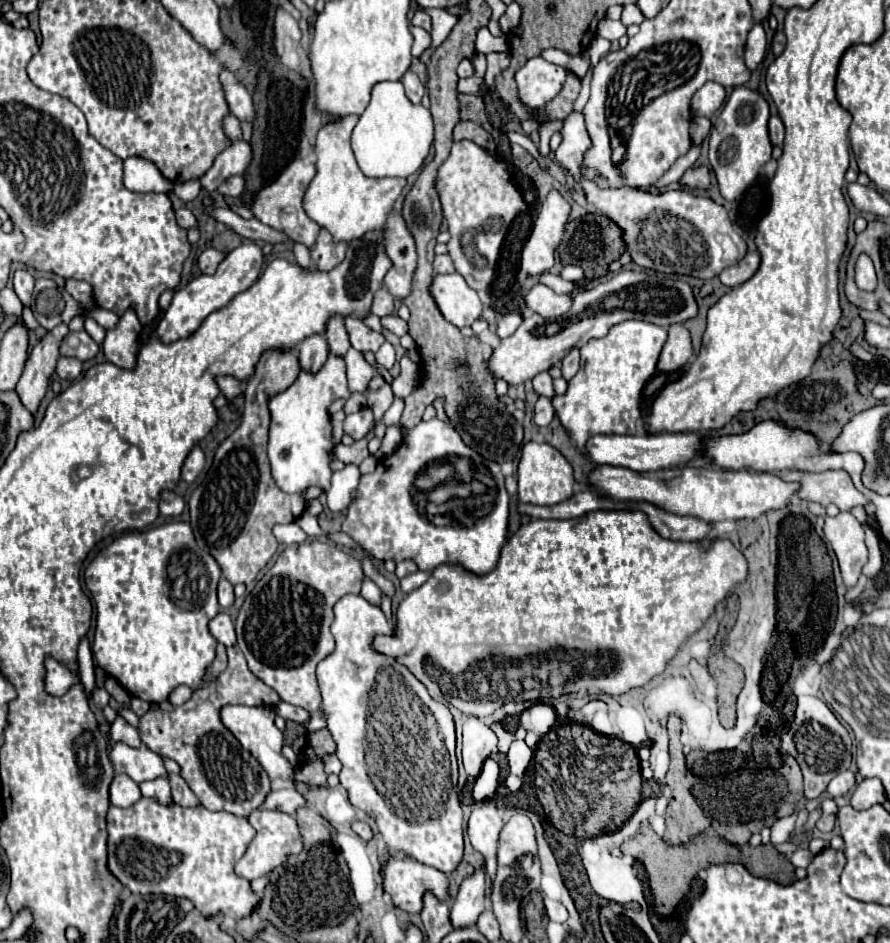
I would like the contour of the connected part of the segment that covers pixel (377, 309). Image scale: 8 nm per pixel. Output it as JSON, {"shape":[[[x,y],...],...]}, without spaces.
{"shape":[[[380,289],[380,293],[376,293],[376,301],[372,303],[372,313],[376,317],[386,317],[394,313],[394,299],[386,289]]]}

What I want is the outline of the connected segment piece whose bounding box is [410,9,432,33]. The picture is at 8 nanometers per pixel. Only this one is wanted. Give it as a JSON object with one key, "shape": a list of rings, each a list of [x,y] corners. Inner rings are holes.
{"shape":[[[416,11],[414,13],[414,17],[412,17],[412,21],[410,21],[414,27],[422,27],[422,29],[426,29],[428,33],[432,31],[432,21],[430,21],[430,15],[426,13],[426,11]]]}

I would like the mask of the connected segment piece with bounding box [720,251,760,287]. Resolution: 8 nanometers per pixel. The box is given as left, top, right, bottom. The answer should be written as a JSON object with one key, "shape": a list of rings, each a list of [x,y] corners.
{"shape":[[[748,251],[742,261],[738,261],[736,265],[732,265],[720,273],[720,281],[726,287],[738,287],[738,285],[746,283],[758,271],[758,267],[760,267],[760,255]]]}

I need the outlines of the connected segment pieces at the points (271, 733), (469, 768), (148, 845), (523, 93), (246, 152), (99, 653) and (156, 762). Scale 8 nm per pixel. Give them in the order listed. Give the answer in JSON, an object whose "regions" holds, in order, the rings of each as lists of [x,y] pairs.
{"regions":[[[[226,705],[220,713],[222,723],[232,731],[232,735],[242,743],[244,749],[252,753],[252,757],[262,765],[262,769],[268,773],[270,779],[292,779],[294,777],[294,767],[290,761],[282,755],[284,747],[284,737],[282,731],[274,725],[274,709],[272,707],[246,707],[246,705]]],[[[470,717],[464,723],[464,739],[462,739],[462,759],[464,769],[468,773],[468,781],[474,781],[482,769],[486,757],[496,751],[496,735],[494,731],[484,725],[478,717]]],[[[142,797],[128,809],[114,805],[108,809],[108,869],[132,893],[186,897],[206,919],[218,913],[244,919],[254,913],[260,897],[252,891],[248,879],[236,875],[234,865],[246,853],[254,835],[256,831],[246,817],[212,813],[202,805],[196,809],[164,807]]],[[[542,57],[528,59],[526,65],[516,73],[518,93],[524,105],[544,109],[544,105],[556,97],[566,79],[566,69],[548,63]]],[[[234,141],[226,151],[222,151],[212,167],[200,178],[202,188],[213,192],[227,178],[242,175],[250,163],[252,149],[246,141]]],[[[172,521],[144,531],[130,531],[114,539],[98,551],[84,571],[84,583],[96,601],[96,633],[92,643],[96,663],[123,687],[128,687],[130,695],[149,703],[166,700],[170,691],[180,685],[192,689],[202,687],[218,645],[208,631],[210,619],[220,613],[216,599],[218,581],[220,567],[210,553],[198,547],[190,523]]],[[[116,743],[110,751],[110,759],[112,759],[116,773],[126,773],[136,783],[152,781],[158,777],[168,777],[162,757],[150,751],[148,747],[134,749],[124,743]]]]}

